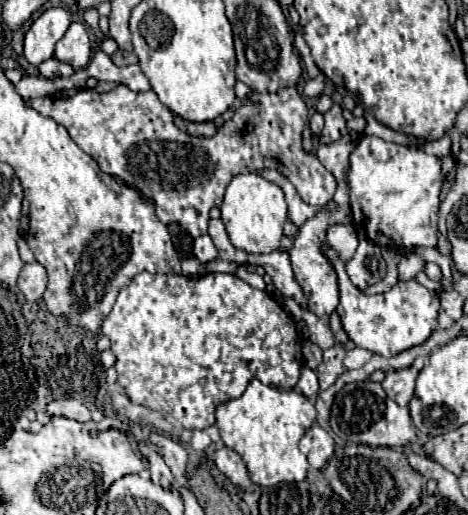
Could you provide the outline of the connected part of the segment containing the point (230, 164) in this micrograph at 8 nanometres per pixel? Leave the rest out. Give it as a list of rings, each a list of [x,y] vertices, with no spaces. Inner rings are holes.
[[[123,84],[105,94],[83,88],[75,96],[67,96],[67,98],[47,96],[47,98],[27,100],[27,104],[33,106],[39,114],[49,116],[57,124],[65,126],[73,142],[85,154],[89,154],[103,172],[111,176],[119,176],[123,182],[135,186],[143,196],[151,198],[155,204],[157,218],[161,222],[165,224],[179,222],[193,238],[207,234],[209,210],[213,206],[221,206],[225,188],[235,174],[263,172],[267,168],[275,168],[295,186],[301,200],[311,206],[327,206],[333,200],[333,194],[337,190],[335,176],[313,154],[305,152],[301,146],[301,132],[309,120],[309,112],[295,86],[285,86],[277,92],[253,90],[251,98],[247,98],[247,102],[239,110],[235,110],[233,118],[227,120],[223,126],[219,126],[217,134],[211,138],[199,138],[191,134],[187,136],[185,130],[177,130],[173,124],[171,110],[163,108],[163,104],[159,102],[153,90],[133,92]],[[209,174],[219,174],[219,182],[211,180]]]

